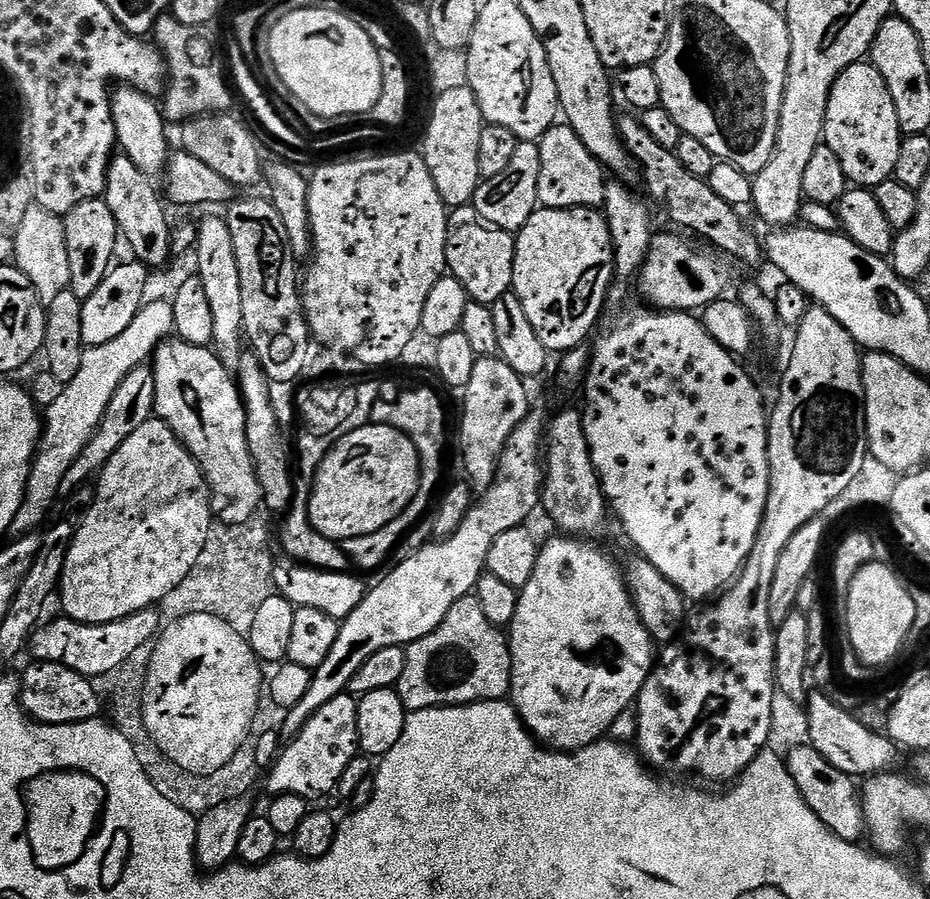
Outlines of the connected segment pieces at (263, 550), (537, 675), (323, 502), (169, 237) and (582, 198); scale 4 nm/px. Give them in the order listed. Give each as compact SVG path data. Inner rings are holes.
M257 514L247 524L212 526L211 537L203 546L193 569L158 606L167 623L194 613L212 614L234 626L238 634L248 636L262 602L274 595L272 536L262 517Z
M559 538L545 543L538 554L538 562L534 562L534 574L530 574L530 582L519 589L520 601L510 625L510 647L512 650L512 690L511 703L516 706L516 713L524 721L525 728L536 737L541 745L561 752L576 752L595 744L597 740L605 739L612 728L612 723L635 705L642 686L648 681L648 676L654 667L654 641L642 622L640 612L636 609L635 599L626 583L625 573L596 545L584 538Z
M363 424L354 434L346 434L346 438L337 440L316 472L316 479L311 486L311 496L306 503L306 519L327 540L343 542L350 538L358 538L366 534L374 534L382 530L398 514L414 502L420 489L420 454L412 439L402 430L385 424Z
M122 154L113 155L108 163L108 177L102 197L110 206L110 214L114 214L119 235L128 243L139 263L145 264L149 270L160 268L174 252L174 228L168 225L168 212L165 201L156 193L152 185L153 177L142 171L130 158ZM161 200L161 201L160 201ZM165 208L165 209L164 209Z
M566 122L552 125L547 134L540 137L542 167L538 170L537 205L542 208L594 208L603 209L609 181L604 180L606 169L603 164L586 150L582 138Z

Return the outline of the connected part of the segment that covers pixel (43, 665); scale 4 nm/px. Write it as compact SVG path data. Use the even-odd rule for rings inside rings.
M32 662L19 681L19 701L24 711L38 724L77 724L97 719L102 696L91 679L61 664L54 662Z

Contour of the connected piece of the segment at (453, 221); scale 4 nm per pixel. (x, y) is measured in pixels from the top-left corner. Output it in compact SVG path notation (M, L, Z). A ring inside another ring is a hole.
M472 204L449 211L446 230L447 271L458 278L458 282L462 282L469 300L492 305L502 298L502 294L512 291L515 253L515 235L486 222L486 218L482 218Z

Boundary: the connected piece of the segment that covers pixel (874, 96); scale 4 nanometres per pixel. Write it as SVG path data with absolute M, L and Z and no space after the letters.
M870 62L850 66L830 90L823 139L823 143L838 154L838 162L842 162L842 170L846 170L849 181L875 190L882 182L893 179L901 139L898 110L882 74L878 74Z

